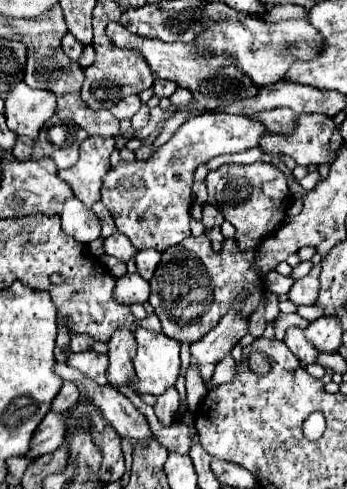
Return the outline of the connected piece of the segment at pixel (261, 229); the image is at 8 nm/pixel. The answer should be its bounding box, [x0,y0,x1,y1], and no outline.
[206,161,290,249]

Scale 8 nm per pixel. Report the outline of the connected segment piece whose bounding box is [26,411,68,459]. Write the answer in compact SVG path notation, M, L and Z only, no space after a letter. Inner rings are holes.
M56 411L46 413L46 417L38 425L38 429L34 431L34 437L32 437L32 443L30 443L30 451L26 455L36 459L36 457L40 457L44 453L56 451L62 445L62 441L64 441L66 423L68 423L66 411L62 411L62 413L56 413Z

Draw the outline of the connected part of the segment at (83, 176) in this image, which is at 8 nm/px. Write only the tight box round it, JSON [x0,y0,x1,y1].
[58,137,116,207]

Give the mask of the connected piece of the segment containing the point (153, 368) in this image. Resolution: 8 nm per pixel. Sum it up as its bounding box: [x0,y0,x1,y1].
[134,327,180,395]

